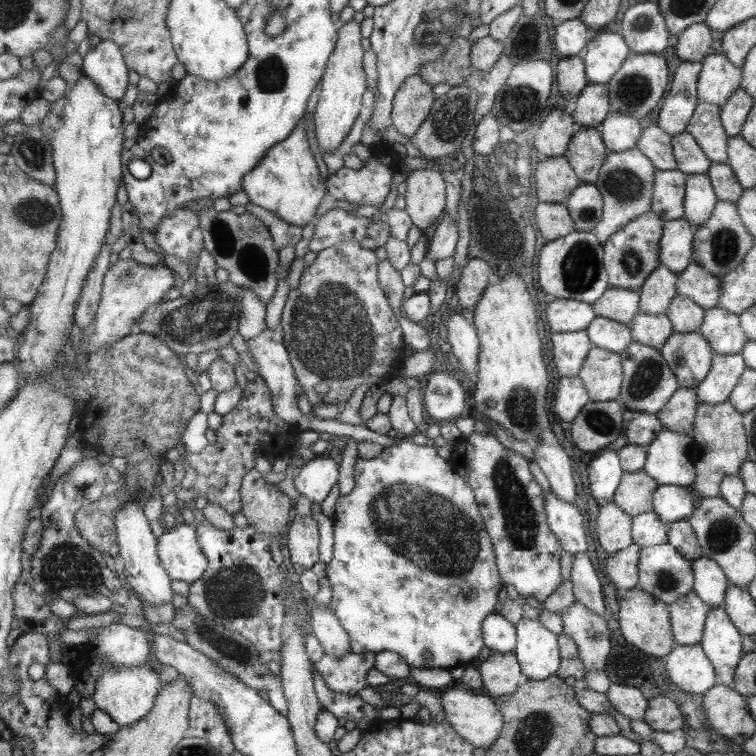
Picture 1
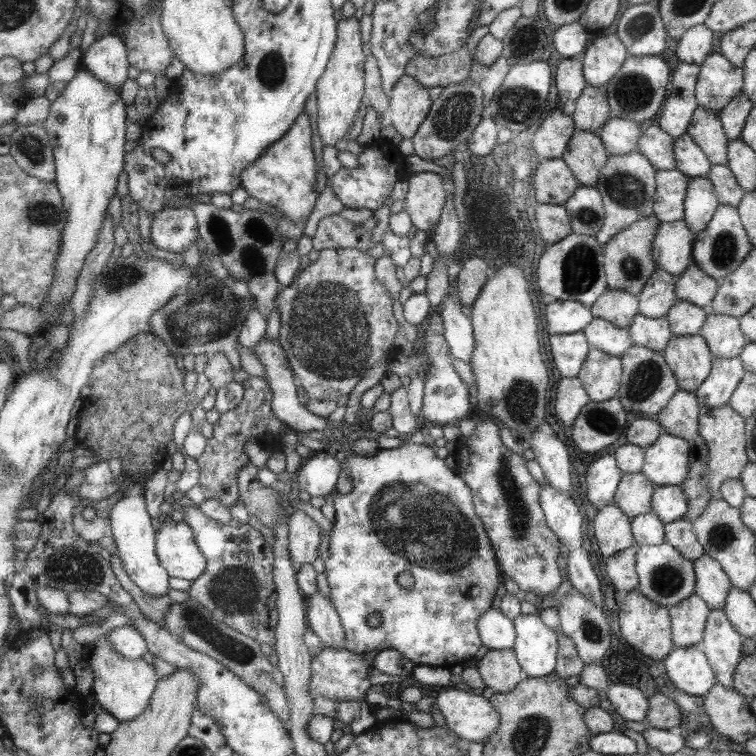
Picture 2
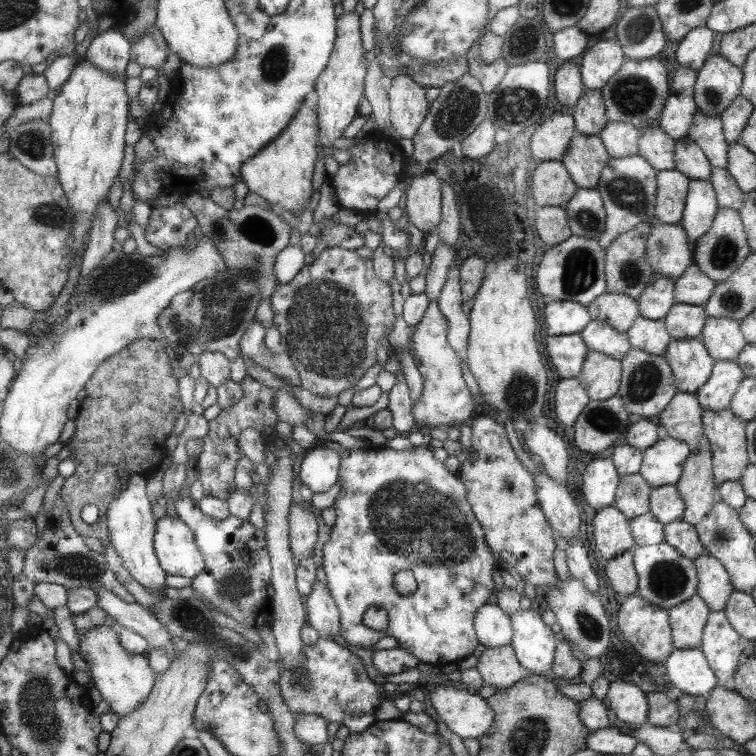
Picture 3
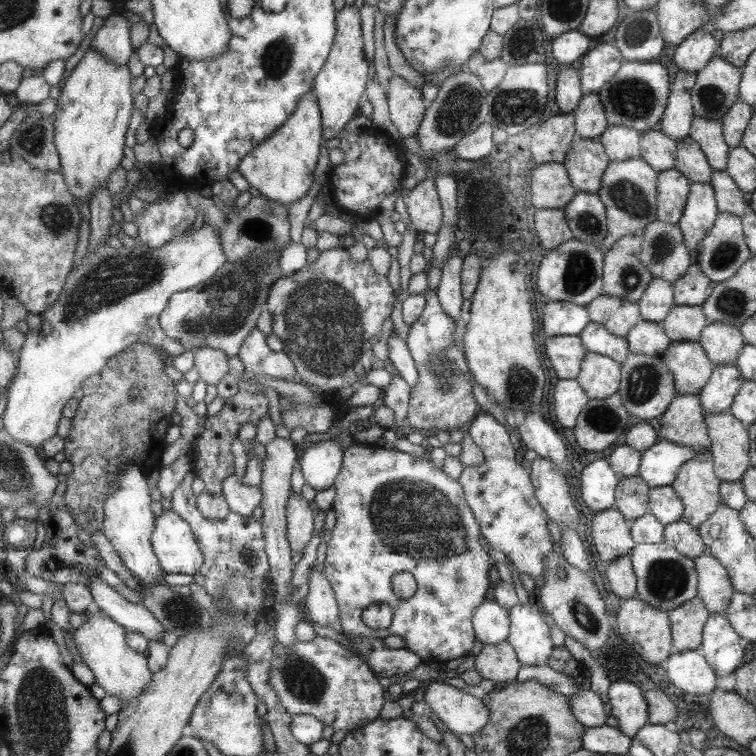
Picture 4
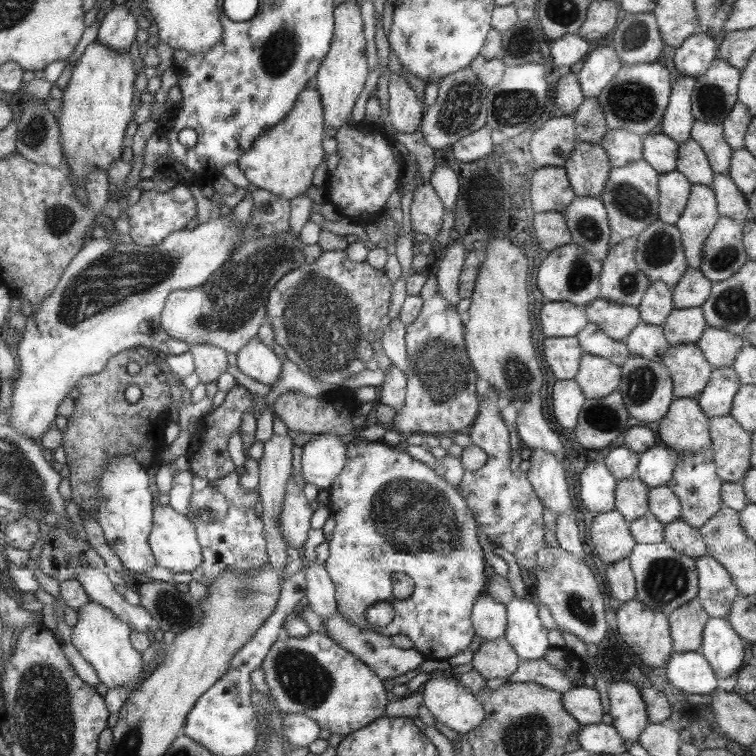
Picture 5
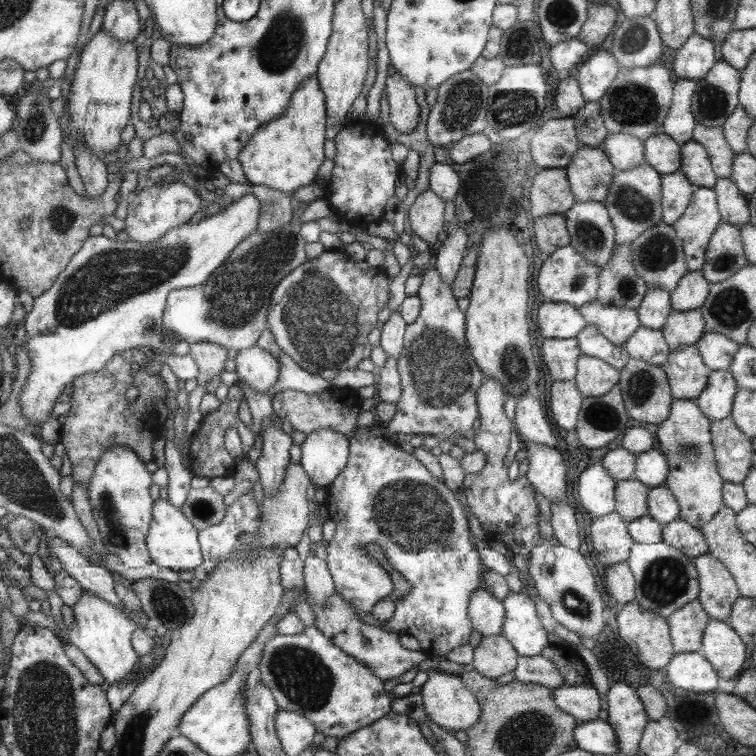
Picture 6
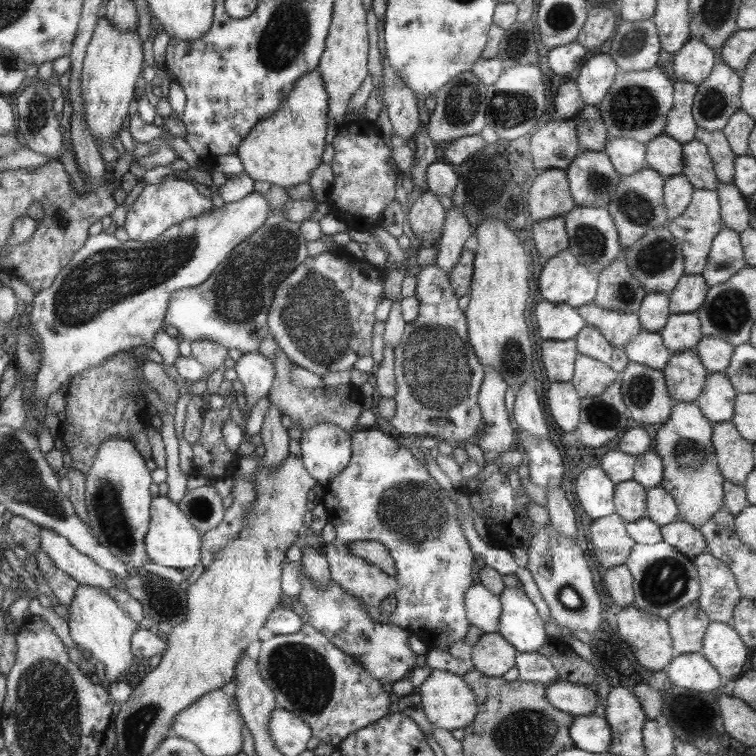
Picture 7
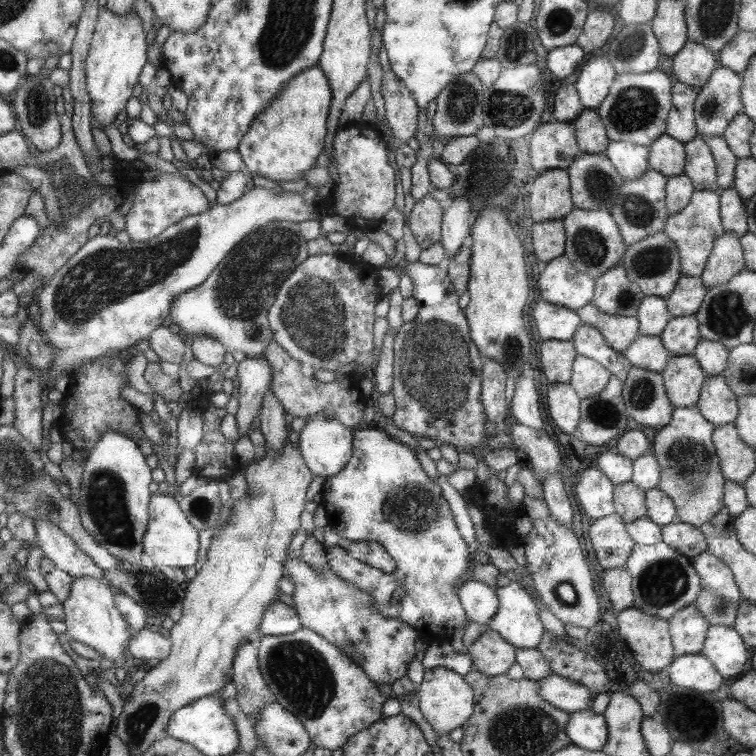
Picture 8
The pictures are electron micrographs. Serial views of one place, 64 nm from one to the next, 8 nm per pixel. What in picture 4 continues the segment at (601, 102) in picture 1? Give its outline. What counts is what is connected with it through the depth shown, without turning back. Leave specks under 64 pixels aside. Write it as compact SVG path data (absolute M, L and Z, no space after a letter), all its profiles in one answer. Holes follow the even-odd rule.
M586 92L573 113L577 118L578 136L582 138L598 139L609 128L605 105L599 93Z

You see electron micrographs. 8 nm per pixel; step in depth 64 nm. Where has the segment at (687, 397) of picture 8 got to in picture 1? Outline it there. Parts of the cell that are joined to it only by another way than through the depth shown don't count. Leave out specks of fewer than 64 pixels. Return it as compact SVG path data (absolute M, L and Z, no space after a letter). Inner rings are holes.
M697 331L674 332L660 351L680 387L696 389L712 368L713 347L705 335Z

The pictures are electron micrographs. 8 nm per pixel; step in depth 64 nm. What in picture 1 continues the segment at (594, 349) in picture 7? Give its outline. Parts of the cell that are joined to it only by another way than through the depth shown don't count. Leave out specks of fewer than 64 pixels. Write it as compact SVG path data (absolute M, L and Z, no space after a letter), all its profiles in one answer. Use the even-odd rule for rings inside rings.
M597 316L586 332L593 345L618 354L625 352L633 342L632 327L611 318Z

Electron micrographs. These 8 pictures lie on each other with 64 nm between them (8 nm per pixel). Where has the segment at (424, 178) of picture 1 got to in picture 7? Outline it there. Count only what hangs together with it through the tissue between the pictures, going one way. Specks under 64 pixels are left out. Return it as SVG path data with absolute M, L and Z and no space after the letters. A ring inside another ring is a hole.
M429 190L421 194L407 212L411 230L422 247L433 247L442 234L446 210Z

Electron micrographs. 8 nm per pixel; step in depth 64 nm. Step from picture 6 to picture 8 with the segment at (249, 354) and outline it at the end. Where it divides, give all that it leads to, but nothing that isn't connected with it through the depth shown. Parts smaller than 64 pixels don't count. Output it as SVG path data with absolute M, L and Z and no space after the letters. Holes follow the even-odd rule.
M239 357L238 380L240 381L240 408L235 415L239 438L248 436L252 421L260 416L264 396L268 393L273 371L265 358Z

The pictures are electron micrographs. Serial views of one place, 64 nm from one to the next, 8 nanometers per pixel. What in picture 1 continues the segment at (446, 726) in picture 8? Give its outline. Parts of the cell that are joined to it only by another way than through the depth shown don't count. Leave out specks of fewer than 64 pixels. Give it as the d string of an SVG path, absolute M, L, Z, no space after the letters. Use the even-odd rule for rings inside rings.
M450 689L440 697L440 701L442 701L442 707L444 707L446 714L445 720L453 726L453 729L462 738L473 743L474 746L478 746L478 748L488 750L490 746L493 746L505 726L504 715L497 703L491 697L478 691Z

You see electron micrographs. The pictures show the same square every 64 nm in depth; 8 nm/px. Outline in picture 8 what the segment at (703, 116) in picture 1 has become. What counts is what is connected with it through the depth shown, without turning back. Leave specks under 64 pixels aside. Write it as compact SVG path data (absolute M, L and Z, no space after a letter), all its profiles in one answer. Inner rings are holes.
M720 136L703 138L709 144L713 158L717 163L717 183L720 190L729 189L736 180L736 169L739 159L732 151L728 141Z

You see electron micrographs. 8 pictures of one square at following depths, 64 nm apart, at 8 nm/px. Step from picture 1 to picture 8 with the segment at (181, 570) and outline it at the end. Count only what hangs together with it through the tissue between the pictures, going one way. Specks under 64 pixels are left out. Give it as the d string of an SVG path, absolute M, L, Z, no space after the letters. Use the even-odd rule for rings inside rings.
M157 489L150 502L150 525L144 536L143 552L152 558L156 568L164 565L184 569L194 566L198 556L198 529L189 522L188 516L174 498L164 496Z

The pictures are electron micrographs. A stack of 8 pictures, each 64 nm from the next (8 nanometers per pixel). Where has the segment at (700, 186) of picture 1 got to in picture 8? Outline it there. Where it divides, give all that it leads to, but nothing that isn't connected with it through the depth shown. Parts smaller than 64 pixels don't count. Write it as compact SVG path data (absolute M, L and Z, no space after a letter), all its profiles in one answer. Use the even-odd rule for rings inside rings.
M696 190L689 205L668 218L663 231L670 234L670 240L678 245L678 250L682 250L682 270L686 270L686 277L700 277L708 268L714 244L718 237L725 233L724 224L721 222L720 193L713 190Z

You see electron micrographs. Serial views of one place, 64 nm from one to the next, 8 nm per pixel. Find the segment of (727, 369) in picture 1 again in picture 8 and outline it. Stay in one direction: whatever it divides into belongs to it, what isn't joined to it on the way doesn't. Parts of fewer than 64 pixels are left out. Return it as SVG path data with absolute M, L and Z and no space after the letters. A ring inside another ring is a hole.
M708 376L696 406L716 427L735 424L740 416L737 398L724 376Z

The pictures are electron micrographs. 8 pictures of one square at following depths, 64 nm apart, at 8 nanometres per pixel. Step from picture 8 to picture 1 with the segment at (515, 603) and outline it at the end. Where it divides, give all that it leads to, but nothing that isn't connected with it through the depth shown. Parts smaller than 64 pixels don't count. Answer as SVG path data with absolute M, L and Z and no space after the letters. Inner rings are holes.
M522 618L515 625L517 630L517 644L514 648L514 654L521 665L521 670L527 679L546 680L546 678L556 675L560 666L559 644L556 642L556 634L546 630L538 620L526 620Z

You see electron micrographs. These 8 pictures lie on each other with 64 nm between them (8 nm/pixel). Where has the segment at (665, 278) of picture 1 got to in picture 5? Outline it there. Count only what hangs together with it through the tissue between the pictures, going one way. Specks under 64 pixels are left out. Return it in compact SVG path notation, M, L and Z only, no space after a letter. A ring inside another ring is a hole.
M662 281L651 283L638 310L641 311L641 320L646 324L664 326L674 310L673 289Z

